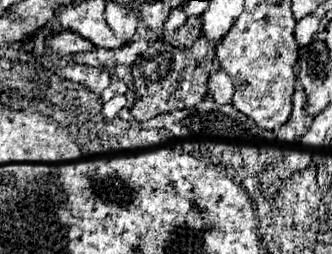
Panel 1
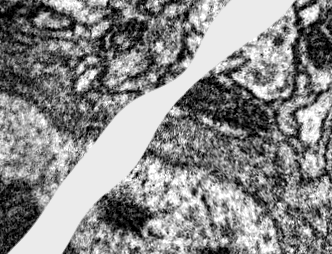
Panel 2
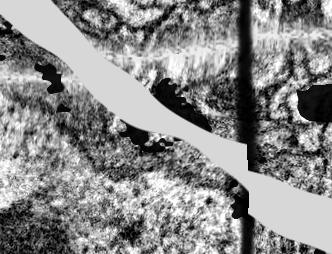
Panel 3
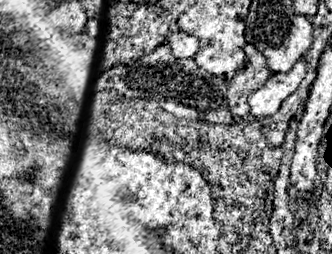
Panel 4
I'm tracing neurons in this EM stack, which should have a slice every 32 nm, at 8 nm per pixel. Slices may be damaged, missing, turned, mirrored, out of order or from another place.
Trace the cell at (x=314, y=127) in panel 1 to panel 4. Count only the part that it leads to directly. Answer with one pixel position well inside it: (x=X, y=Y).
(x=265, y=103)

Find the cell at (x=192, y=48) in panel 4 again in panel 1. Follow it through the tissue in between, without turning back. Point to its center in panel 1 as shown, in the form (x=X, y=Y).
(x=221, y=87)

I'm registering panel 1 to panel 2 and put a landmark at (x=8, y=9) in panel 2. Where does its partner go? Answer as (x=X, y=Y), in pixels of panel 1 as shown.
(x=36, y=27)

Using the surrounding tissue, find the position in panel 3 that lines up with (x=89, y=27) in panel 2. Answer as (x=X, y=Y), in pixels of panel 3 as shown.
(x=133, y=30)

